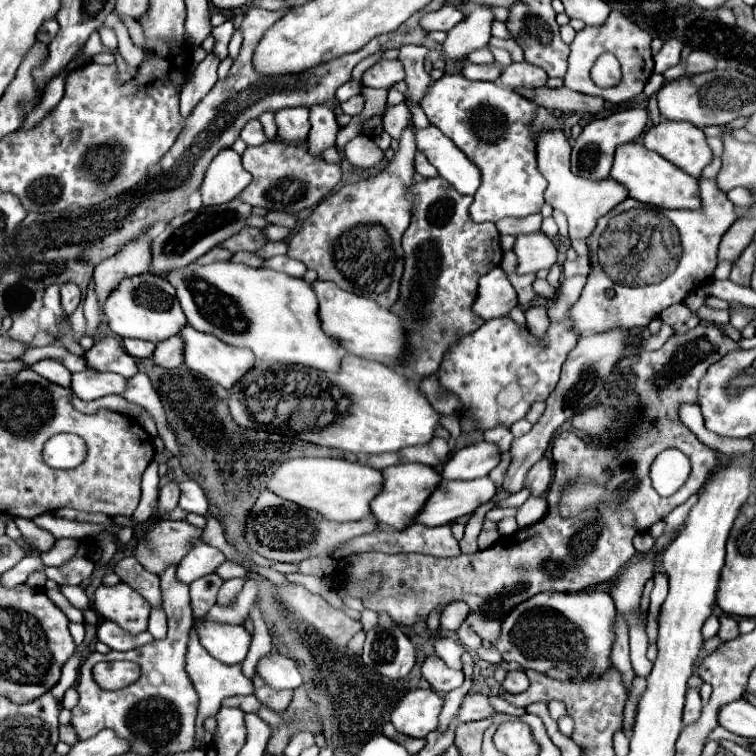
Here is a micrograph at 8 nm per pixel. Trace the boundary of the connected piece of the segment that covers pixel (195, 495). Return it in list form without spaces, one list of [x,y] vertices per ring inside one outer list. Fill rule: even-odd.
[[[186,479],[180,483],[180,489],[182,489],[182,495],[180,495],[180,507],[186,511],[186,513],[198,513],[198,515],[206,515],[208,513],[208,499],[202,491],[202,487],[192,481],[192,479]]]

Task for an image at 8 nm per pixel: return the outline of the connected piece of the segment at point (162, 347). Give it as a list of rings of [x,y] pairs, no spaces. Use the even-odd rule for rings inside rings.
[[[180,335],[170,337],[166,341],[156,343],[156,351],[154,351],[154,361],[160,367],[166,369],[174,369],[178,365],[182,365],[184,361],[184,341]]]

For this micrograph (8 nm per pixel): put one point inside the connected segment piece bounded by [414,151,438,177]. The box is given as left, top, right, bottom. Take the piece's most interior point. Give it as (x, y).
(423, 167)

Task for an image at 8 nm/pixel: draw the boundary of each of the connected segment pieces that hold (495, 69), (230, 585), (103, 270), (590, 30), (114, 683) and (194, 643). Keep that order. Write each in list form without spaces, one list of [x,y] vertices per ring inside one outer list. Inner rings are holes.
[[[468,63],[462,69],[462,75],[466,79],[472,79],[472,81],[496,81],[500,73],[502,73],[502,65],[498,65],[498,63],[492,63],[492,65],[474,65],[474,63]]]
[[[228,579],[228,581],[224,581],[222,587],[220,587],[220,591],[218,591],[218,603],[220,603],[220,605],[232,603],[234,597],[240,593],[242,583],[244,583],[242,579]]]
[[[146,233],[142,235],[142,239],[136,239],[136,243],[128,243],[128,247],[120,251],[120,255],[100,263],[100,267],[96,267],[94,271],[94,291],[100,309],[104,307],[104,301],[120,285],[122,279],[146,273],[148,267],[150,267],[150,243],[146,239]]]
[[[612,11],[612,15],[608,17],[608,23],[604,23],[604,27],[584,27],[582,31],[576,33],[576,39],[570,45],[572,51],[568,57],[568,71],[564,75],[564,87],[578,91],[578,93],[602,97],[604,101],[610,101],[614,105],[632,101],[634,97],[638,97],[642,93],[646,81],[650,79],[650,75],[654,71],[650,41],[652,41],[652,35],[648,31],[644,31],[636,23],[632,23],[622,11]],[[606,51],[614,53],[622,65],[622,81],[610,89],[602,89],[602,87],[594,85],[594,81],[590,79],[590,67]]]
[[[96,663],[92,667],[92,677],[102,689],[122,689],[140,677],[140,667],[136,663]]]
[[[194,627],[190,631],[190,641],[188,641],[188,653],[186,653],[186,673],[190,675],[194,689],[200,697],[200,707],[198,707],[198,719],[196,719],[196,747],[200,745],[200,737],[202,737],[202,723],[206,717],[214,717],[216,711],[222,705],[222,699],[232,697],[232,695],[250,695],[254,693],[252,681],[242,673],[240,665],[226,665],[220,663],[218,659],[214,659],[208,651],[200,645],[198,641],[198,633]]]

